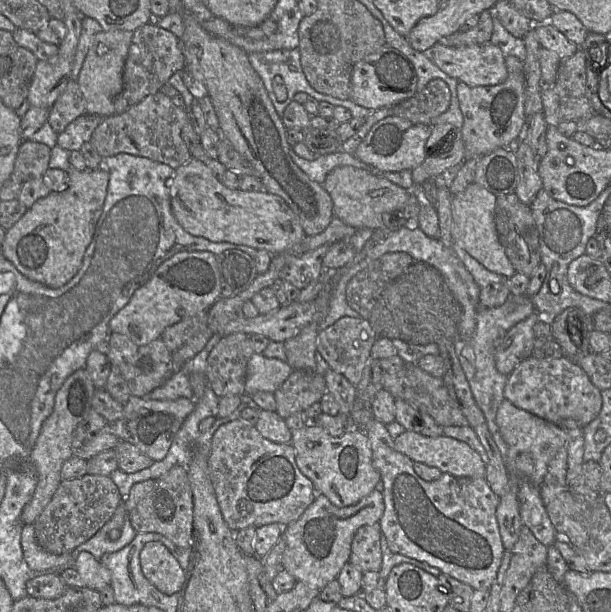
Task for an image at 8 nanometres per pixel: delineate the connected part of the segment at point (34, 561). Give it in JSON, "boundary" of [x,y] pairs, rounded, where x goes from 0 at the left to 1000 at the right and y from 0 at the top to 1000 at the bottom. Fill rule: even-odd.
{"boundary":[[[56,856],[38,858],[34,869],[38,908],[49,930],[62,935],[93,935],[119,917],[119,904],[87,905],[70,897],[57,876]]]}

